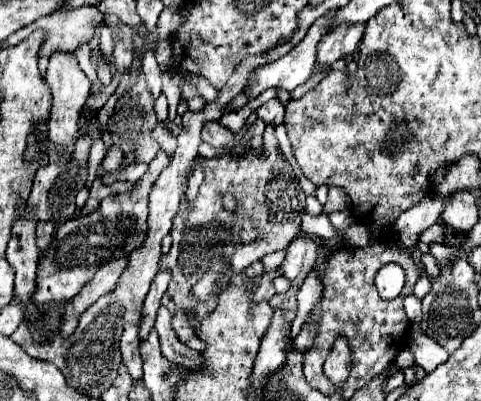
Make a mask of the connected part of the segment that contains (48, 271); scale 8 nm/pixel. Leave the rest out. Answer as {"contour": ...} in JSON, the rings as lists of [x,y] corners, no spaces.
{"contour":[[[160,152],[154,162],[150,162],[148,172],[134,184],[132,192],[106,196],[102,206],[92,212],[92,216],[74,218],[58,226],[54,232],[52,248],[38,262],[36,292],[32,300],[36,304],[48,302],[68,302],[80,292],[80,288],[98,272],[100,264],[114,260],[116,256],[130,256],[140,244],[144,244],[144,232],[148,232],[148,192],[154,186],[158,174],[168,166],[170,158]]]}

